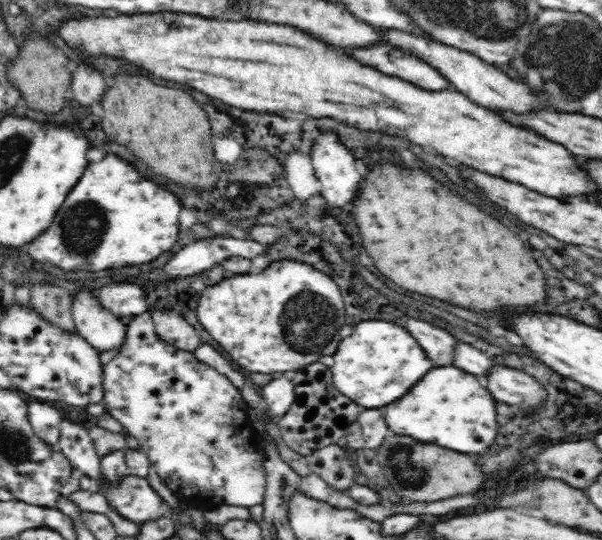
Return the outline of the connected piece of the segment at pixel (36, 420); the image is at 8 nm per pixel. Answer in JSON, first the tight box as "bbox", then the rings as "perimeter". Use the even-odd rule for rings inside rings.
{"bbox":[27,403,65,448],"perimeter":[[[31,403],[28,405],[27,415],[35,435],[46,441],[46,445],[56,448],[60,435],[59,423],[65,413],[59,413],[55,407],[43,403]]]}

